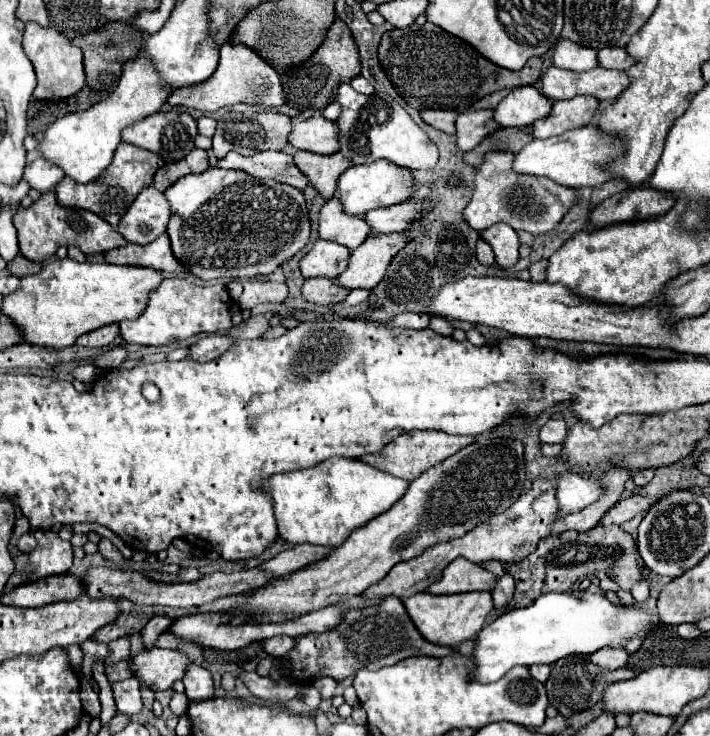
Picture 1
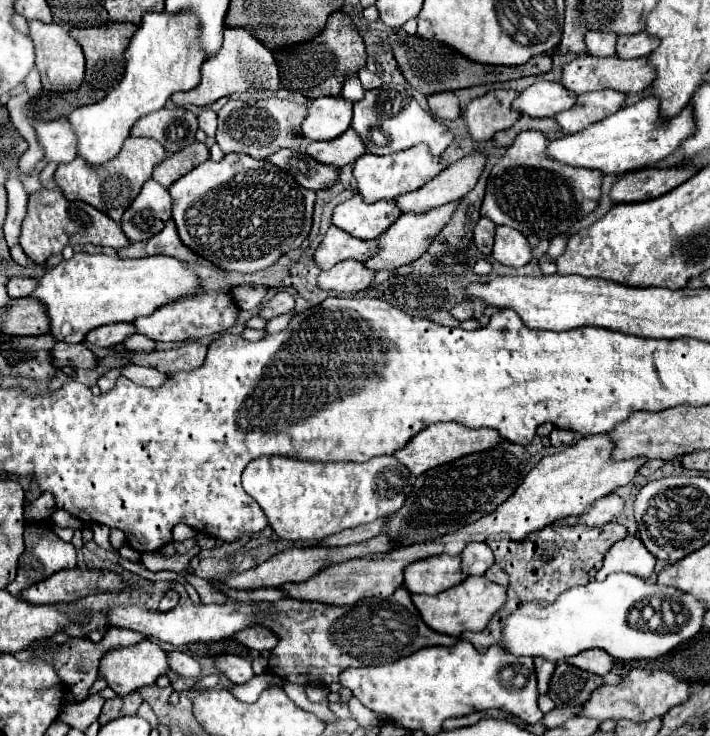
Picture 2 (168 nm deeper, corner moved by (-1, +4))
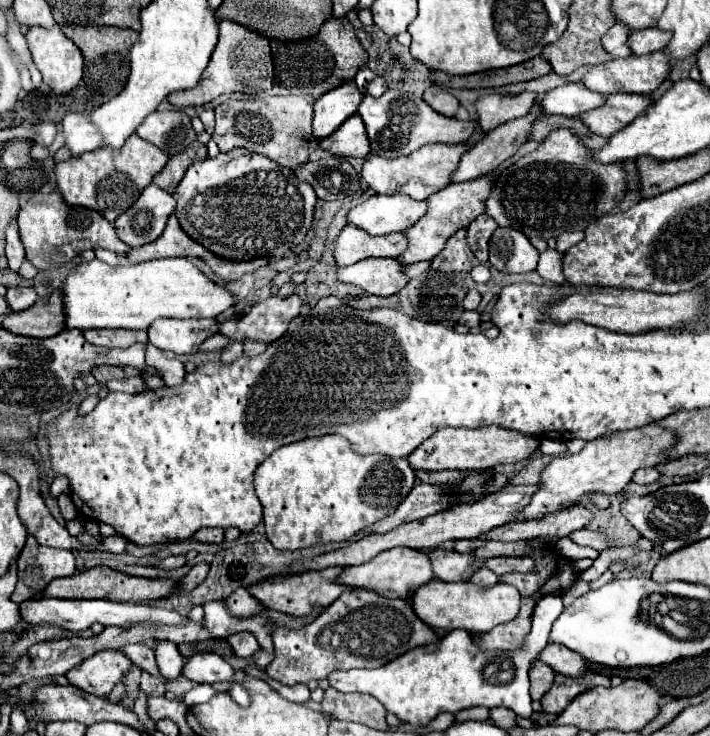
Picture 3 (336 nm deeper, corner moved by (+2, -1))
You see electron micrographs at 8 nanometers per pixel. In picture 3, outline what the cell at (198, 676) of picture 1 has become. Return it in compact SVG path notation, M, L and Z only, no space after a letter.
M160 641L156 647L156 663L160 673L166 679L178 679L182 675L182 667L184 667L184 659L178 653L178 647L170 641Z

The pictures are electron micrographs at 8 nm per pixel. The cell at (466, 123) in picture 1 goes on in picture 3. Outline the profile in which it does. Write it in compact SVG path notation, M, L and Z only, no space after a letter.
M520 93L520 95L482 95L476 101L478 123L484 133L496 129L502 123L512 119L524 117L536 101L534 93Z

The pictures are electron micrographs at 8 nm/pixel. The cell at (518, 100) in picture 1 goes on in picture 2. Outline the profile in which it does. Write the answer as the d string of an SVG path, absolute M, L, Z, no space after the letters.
M543 80L523 90L519 98L513 102L513 108L519 110L521 114L545 118L569 110L575 102L577 102L577 94L569 92L561 82Z

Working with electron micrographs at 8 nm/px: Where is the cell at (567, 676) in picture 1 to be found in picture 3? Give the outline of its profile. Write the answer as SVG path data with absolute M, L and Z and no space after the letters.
M586 673L582 677L564 677L564 675L556 675L550 691L542 697L542 707L546 713L562 713L570 701L596 687L596 685L602 685L602 687L610 687L610 677L606 675L598 675L598 673Z

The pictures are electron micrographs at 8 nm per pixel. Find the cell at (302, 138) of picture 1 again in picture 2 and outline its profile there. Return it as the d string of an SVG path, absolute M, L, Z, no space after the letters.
M323 96L311 102L309 106L309 116L303 122L303 136L309 140L333 140L337 136L341 136L349 124L351 124L351 116L353 116L353 102L345 100L343 96Z

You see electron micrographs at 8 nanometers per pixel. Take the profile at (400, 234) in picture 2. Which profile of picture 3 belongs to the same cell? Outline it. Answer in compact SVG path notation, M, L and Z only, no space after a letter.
M480 177L476 181L466 181L466 183L456 183L456 185L448 185L444 189L440 189L438 193L434 193L432 197L426 199L428 203L428 213L416 221L416 225L412 225L410 229L404 231L406 239L408 239L408 249L398 255L396 259L402 265L410 265L410 263L418 263L418 261L432 261L440 249L444 247L444 243L448 241L448 237L452 233L456 233L462 227L468 227L480 213L484 213L484 201L488 199L492 189L492 179Z

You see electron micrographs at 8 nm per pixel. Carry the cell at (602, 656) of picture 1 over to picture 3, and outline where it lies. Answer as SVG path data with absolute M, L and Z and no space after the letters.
M546 645L546 649L538 657L540 661L548 663L556 673L568 675L568 677L580 677L586 669L586 659L570 649L564 649L560 645Z

